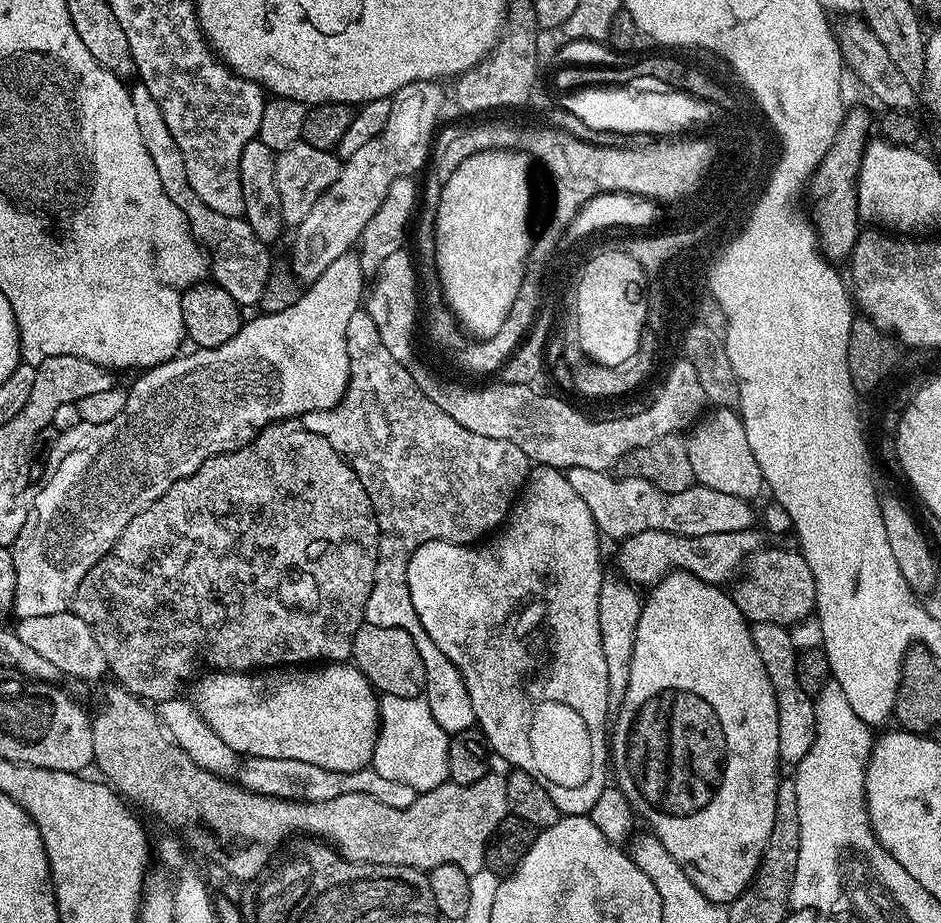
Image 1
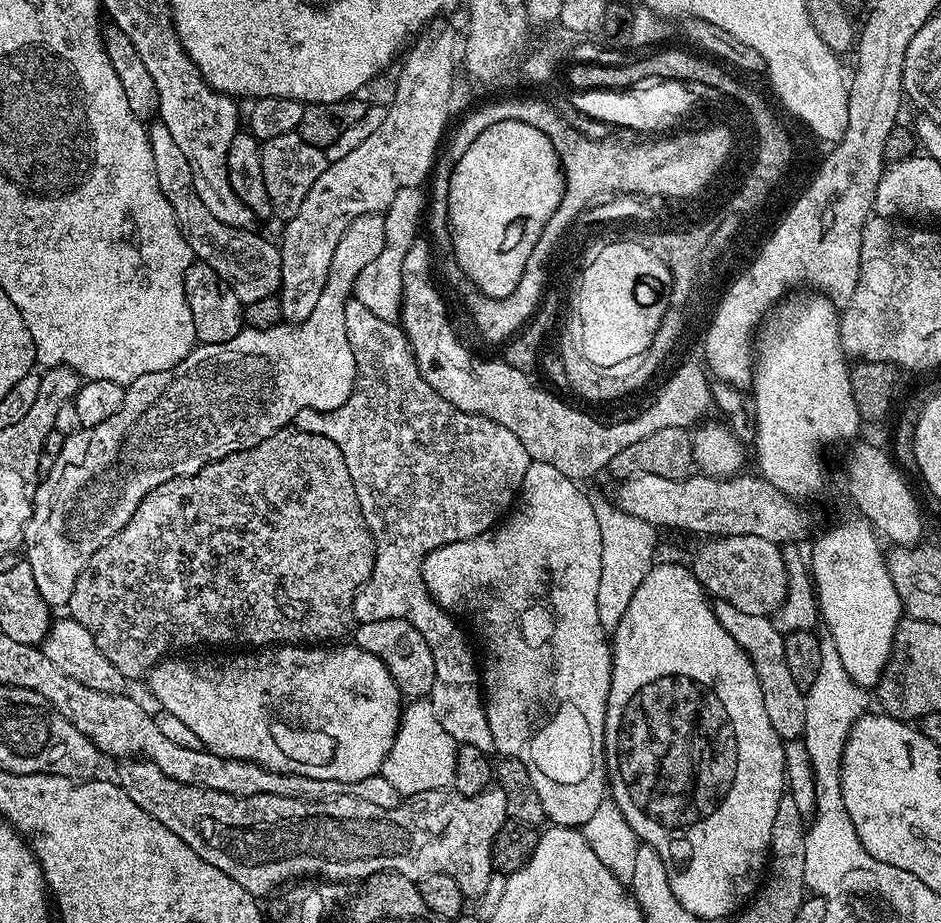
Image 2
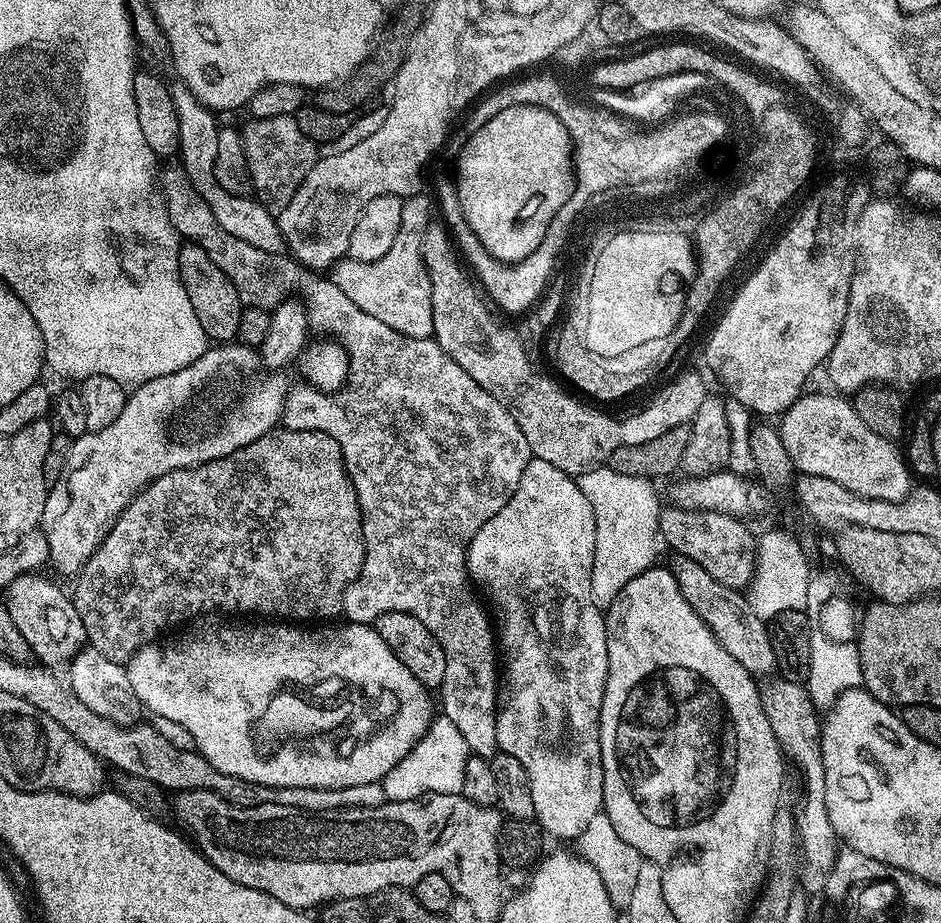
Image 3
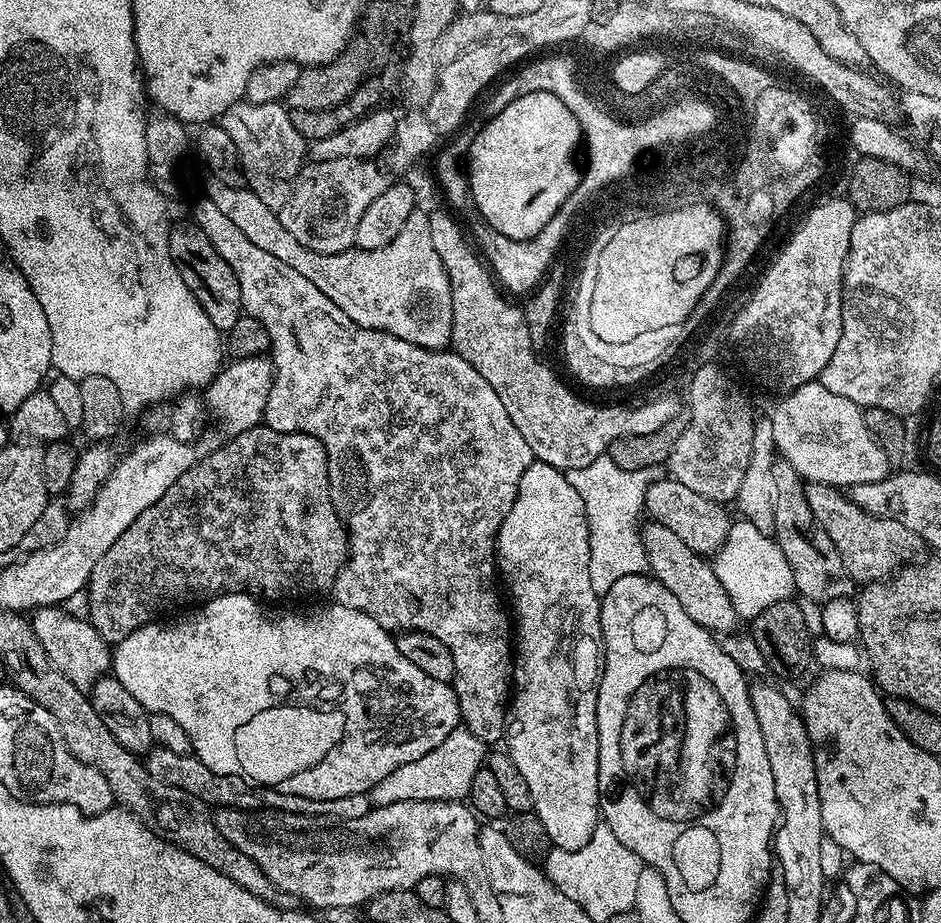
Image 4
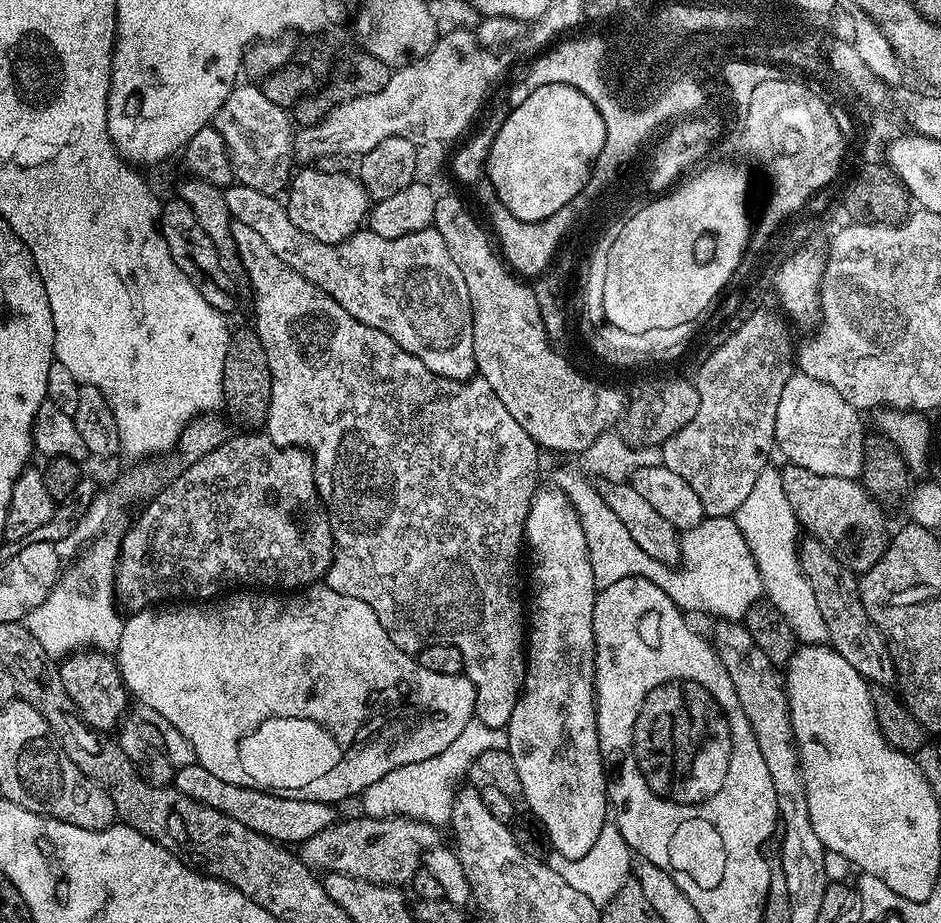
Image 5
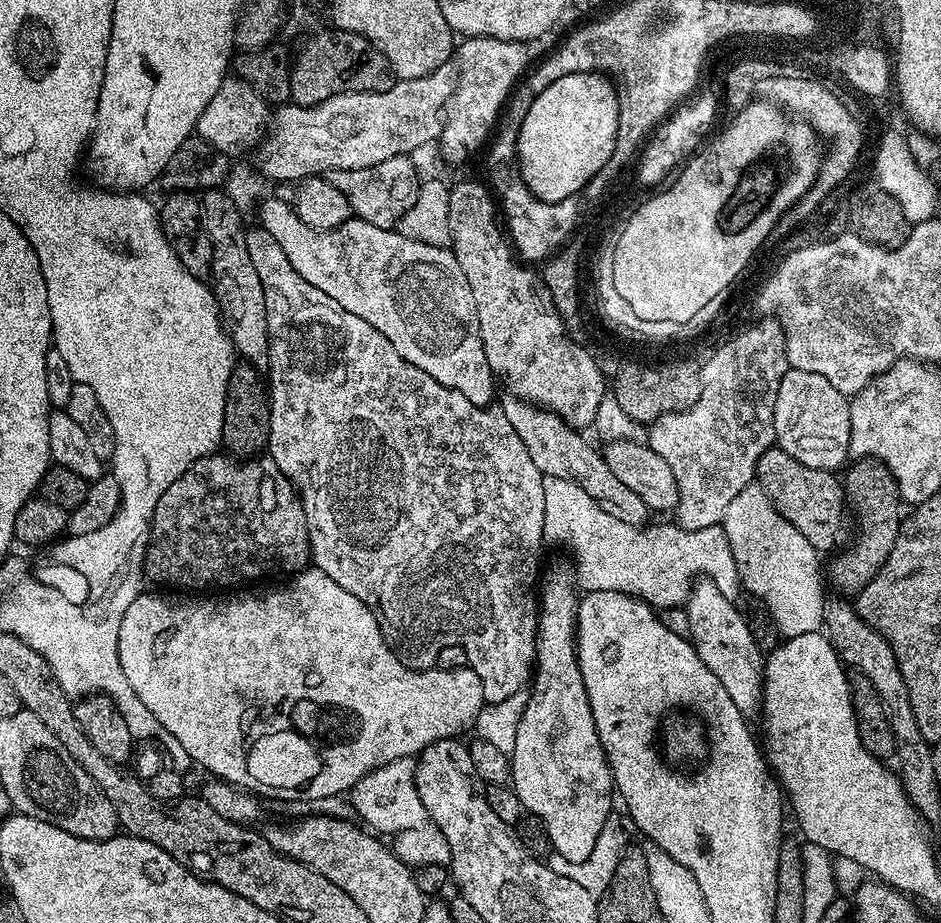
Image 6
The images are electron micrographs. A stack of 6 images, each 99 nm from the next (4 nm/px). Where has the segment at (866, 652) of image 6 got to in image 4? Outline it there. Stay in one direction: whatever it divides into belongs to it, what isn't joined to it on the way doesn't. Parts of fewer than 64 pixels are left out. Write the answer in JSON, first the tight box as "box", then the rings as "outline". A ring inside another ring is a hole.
{"box":[772,458,854,606],"outline":[[[783,458],[775,459],[774,475],[775,494],[772,501],[773,526],[772,536],[779,545],[794,574],[794,590],[803,595],[805,601],[823,606],[832,599],[847,597],[854,587],[854,582],[845,570],[841,555],[834,542],[822,527],[818,526],[810,510],[809,500],[805,496],[806,484],[797,471]]]}

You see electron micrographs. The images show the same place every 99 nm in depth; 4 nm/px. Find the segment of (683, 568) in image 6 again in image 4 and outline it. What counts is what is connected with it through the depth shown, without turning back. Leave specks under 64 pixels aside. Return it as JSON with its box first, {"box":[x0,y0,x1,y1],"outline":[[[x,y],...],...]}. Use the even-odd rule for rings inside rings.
{"box":[566,468,794,622],"outline":[[[569,468],[566,475],[570,486],[578,490],[586,510],[588,537],[590,538],[590,582],[598,594],[603,594],[618,582],[618,578],[638,576],[648,572],[646,550],[642,546],[640,529],[644,512],[644,495],[652,484],[648,472],[636,476],[636,470],[630,470],[632,476],[600,476],[600,468]],[[740,518],[729,523],[728,537],[723,548],[711,557],[710,563],[718,582],[726,590],[741,621],[751,622],[762,610],[779,600],[789,599],[794,592],[794,574],[779,545],[767,531],[754,526],[748,519]]]}

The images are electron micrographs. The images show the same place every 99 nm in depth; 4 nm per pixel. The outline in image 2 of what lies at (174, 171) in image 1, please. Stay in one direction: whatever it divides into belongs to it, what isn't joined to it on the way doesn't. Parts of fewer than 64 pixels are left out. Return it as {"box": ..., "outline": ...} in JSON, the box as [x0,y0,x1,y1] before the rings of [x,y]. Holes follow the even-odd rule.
{"box":[148,123,280,305],"outline":[[[153,123],[148,128],[148,140],[150,150],[154,154],[154,174],[158,174],[158,186],[162,186],[162,194],[166,194],[166,202],[170,202],[170,206],[174,210],[174,218],[190,246],[193,257],[201,264],[210,265],[228,283],[230,290],[234,290],[234,294],[238,294],[238,298],[245,305],[258,302],[258,298],[277,295],[280,286],[279,247],[273,241],[271,244],[266,237],[259,236],[256,230],[235,228],[226,226],[226,222],[218,222],[218,218],[214,218],[214,214],[210,214],[210,210],[206,210],[202,198],[198,198],[198,194],[194,191],[194,178],[190,174],[190,162],[186,162],[186,154],[182,154],[178,142],[174,142],[174,137],[170,134],[170,130],[166,130],[164,124]]]}

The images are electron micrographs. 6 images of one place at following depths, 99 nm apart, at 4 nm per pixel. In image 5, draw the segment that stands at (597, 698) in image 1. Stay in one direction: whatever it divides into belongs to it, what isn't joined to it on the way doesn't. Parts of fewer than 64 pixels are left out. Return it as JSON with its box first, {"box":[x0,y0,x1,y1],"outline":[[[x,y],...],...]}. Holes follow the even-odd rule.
{"box":[506,486,610,862],"outline":[[[555,486],[541,487],[532,499],[530,514],[524,523],[524,543],[526,552],[526,584],[532,587],[532,604],[530,600],[530,615],[526,620],[526,667],[524,670],[524,687],[514,706],[514,714],[510,714],[510,722],[506,725],[508,733],[508,753],[514,758],[514,767],[518,769],[518,778],[522,782],[522,800],[528,803],[527,811],[537,816],[548,835],[548,842],[553,853],[565,856],[565,861],[575,862],[582,858],[594,846],[598,834],[602,834],[602,826],[609,823],[610,805],[608,802],[608,777],[604,759],[600,753],[598,742],[598,726],[596,725],[596,643],[594,642],[594,602],[597,587],[594,582],[594,570],[590,566],[590,554],[586,534],[582,530],[582,522],[574,510],[574,506],[564,497],[563,492]]]}

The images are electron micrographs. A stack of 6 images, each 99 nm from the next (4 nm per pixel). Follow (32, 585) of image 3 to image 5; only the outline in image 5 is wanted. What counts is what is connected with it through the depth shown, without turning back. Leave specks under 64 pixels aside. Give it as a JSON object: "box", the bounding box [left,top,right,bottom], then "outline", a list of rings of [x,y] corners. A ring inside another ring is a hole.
{"box":[59,649,130,734],"outline":[[[95,649],[73,652],[59,661],[60,677],[66,686],[66,694],[70,694],[70,702],[74,702],[80,717],[101,734],[112,734],[120,728],[125,719],[124,711],[128,708],[130,693],[121,678],[117,661],[107,653]]]}

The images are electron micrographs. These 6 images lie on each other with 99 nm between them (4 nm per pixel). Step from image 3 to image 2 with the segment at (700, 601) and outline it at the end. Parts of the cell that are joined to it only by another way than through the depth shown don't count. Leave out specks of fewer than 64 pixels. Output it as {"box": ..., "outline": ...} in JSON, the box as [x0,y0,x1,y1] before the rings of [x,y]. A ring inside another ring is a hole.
{"box":[714,600,805,742],"outline":[[[716,600],[714,607],[718,622],[726,629],[726,634],[742,646],[742,650],[750,658],[754,670],[758,674],[758,682],[762,686],[762,702],[766,706],[766,714],[770,718],[770,726],[787,742],[804,735],[804,701],[805,691],[795,685],[794,676],[790,674],[787,665],[785,633],[776,629],[775,623],[769,617],[758,614],[745,614],[738,606],[730,606],[730,602]]]}

